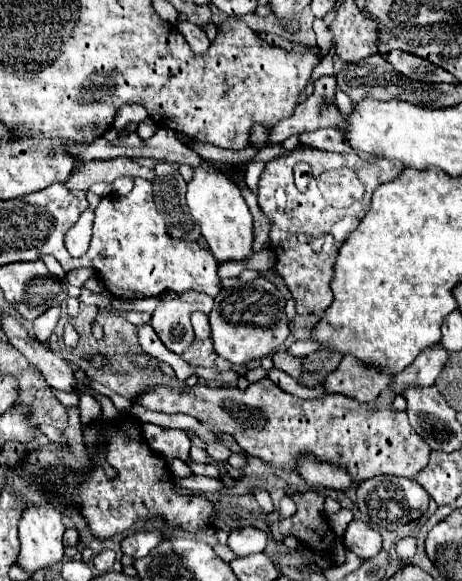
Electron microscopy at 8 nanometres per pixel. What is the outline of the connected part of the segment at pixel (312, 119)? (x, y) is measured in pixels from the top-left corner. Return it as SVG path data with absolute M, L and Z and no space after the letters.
M320 77L314 85L312 97L308 97L302 105L298 105L294 115L290 115L290 119L282 119L282 123L270 129L270 143L266 145L268 147L280 145L292 135L316 131L320 127L340 129L344 119L334 105L328 105L328 99L334 99L334 89L336 89L334 77Z

